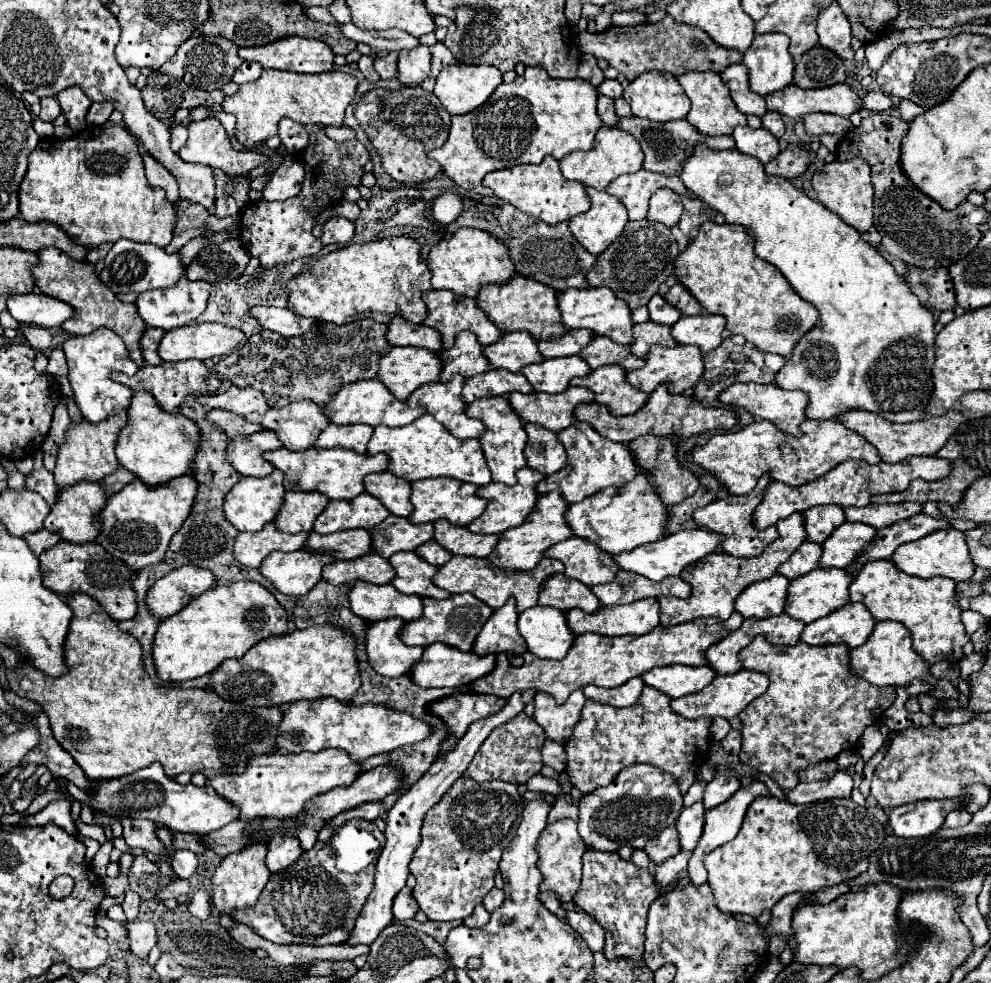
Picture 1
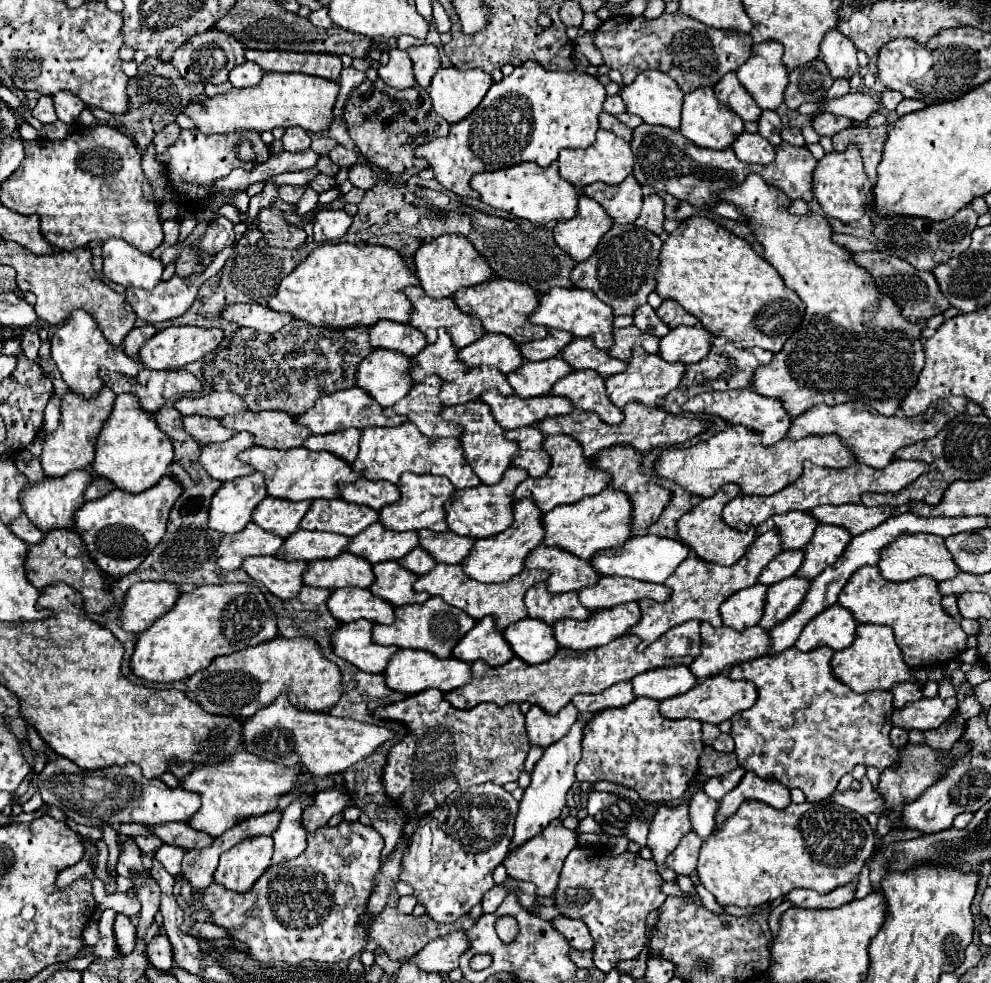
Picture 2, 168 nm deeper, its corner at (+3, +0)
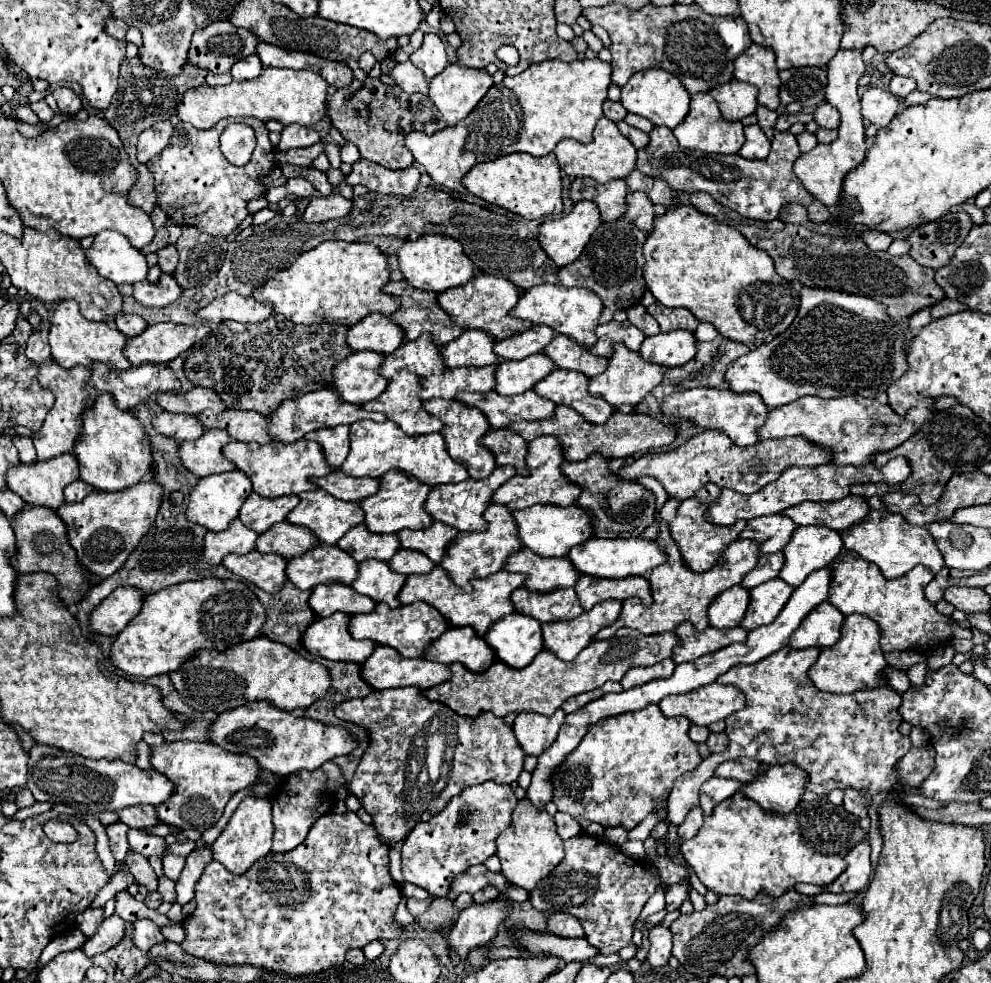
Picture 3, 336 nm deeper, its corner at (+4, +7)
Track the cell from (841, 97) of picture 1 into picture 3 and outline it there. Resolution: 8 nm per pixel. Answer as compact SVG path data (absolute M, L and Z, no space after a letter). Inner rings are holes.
M867 89L861 99L863 117L869 119L875 127L887 127L891 119L899 113L899 99L885 89Z

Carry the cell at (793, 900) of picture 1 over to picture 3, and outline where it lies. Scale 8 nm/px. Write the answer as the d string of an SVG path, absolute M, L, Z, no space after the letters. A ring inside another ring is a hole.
M867 833L867 837L863 837L863 841L855 845L855 849L851 849L851 853L845 856L845 861L849 866L847 871L839 875L831 885L827 885L827 889L833 893L865 889L871 879L869 853L871 853L871 847L869 847L869 833Z

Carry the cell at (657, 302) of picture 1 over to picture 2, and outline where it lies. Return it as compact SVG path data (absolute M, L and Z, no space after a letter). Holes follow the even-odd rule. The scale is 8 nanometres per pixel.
M642 304L636 312L634 312L634 324L646 332L646 334L652 334L652 336L666 336L668 334L668 324L662 324L662 320L656 316L654 308L650 304Z

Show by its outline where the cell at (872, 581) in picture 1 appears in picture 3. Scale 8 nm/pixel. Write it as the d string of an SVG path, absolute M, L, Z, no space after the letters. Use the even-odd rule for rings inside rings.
M843 557L831 565L831 585L829 585L829 603L837 607L843 615L861 613L873 619L881 629L881 649L889 653L893 649L931 653L937 645L949 643L951 639L972 639L971 629L959 627L951 617L937 613L935 605L925 599L925 587L933 579L933 573L917 565L907 575L899 579L885 579L879 567L861 559L861 557Z

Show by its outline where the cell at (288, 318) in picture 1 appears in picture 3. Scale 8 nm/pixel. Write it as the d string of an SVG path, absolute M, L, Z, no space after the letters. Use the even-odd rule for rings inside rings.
M225 293L213 299L207 307L199 309L197 315L207 321L239 321L239 323L259 323L271 317L271 303L259 303L253 297L243 297L237 293Z

